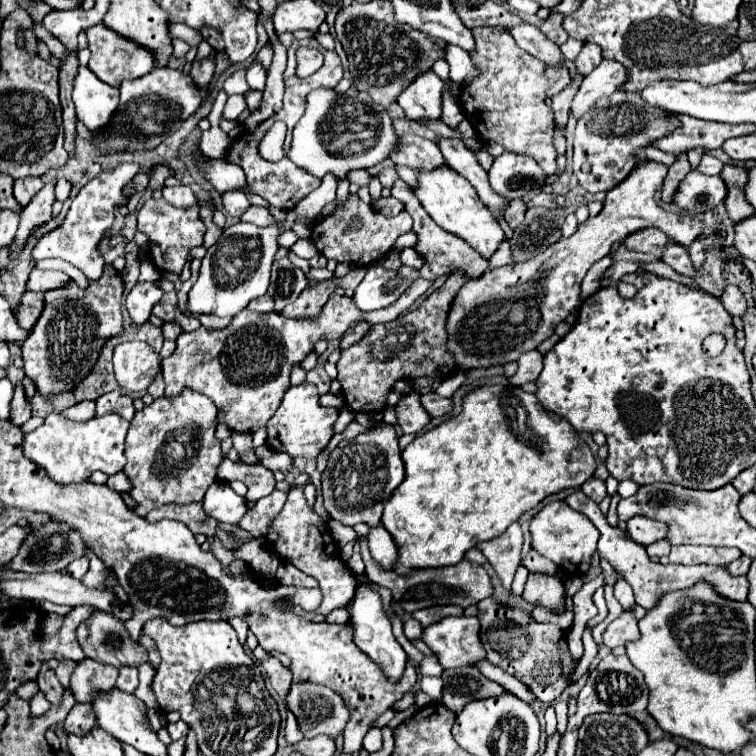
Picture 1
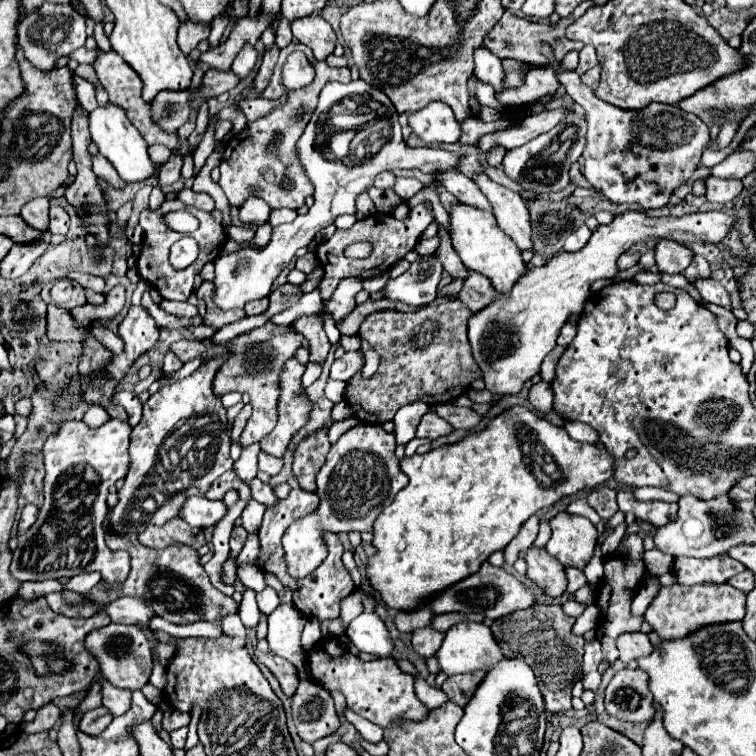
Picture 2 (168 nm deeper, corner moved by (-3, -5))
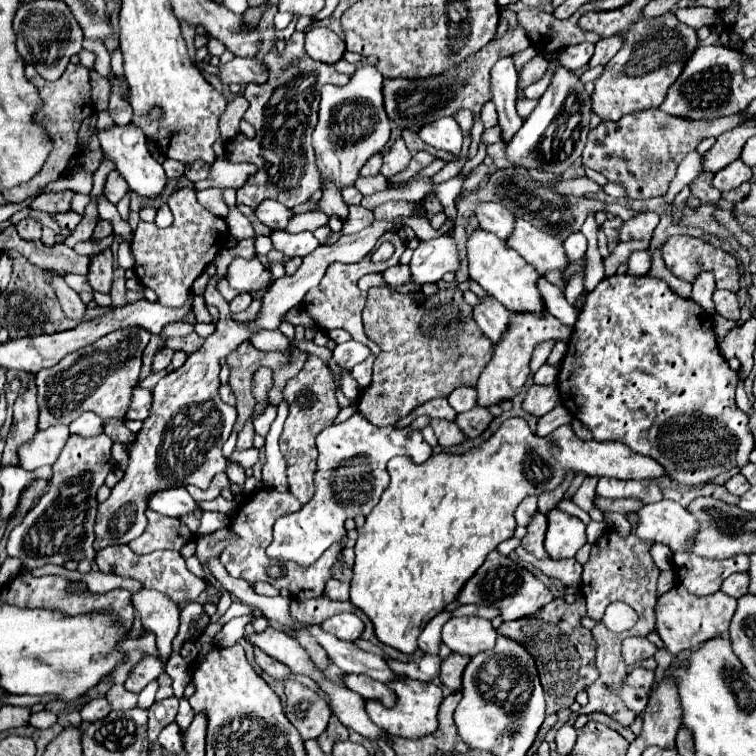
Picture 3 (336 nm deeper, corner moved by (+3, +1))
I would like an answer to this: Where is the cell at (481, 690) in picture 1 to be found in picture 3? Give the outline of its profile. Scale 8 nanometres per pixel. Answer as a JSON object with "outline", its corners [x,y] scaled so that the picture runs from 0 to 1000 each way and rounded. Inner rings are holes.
{"outline":[[[595,865],[590,873],[585,873],[585,889],[582,889],[585,905],[593,907],[595,913],[606,913],[611,905],[611,889],[619,873],[622,870],[614,870],[611,865]]]}

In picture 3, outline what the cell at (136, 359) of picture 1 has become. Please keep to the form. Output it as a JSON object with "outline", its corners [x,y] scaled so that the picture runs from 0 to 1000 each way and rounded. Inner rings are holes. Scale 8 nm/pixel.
{"outline":[[[63,368],[63,370],[66,370],[66,376],[69,376],[69,381],[71,381],[74,392],[77,392],[77,399],[79,399],[85,415],[87,415],[90,421],[108,423],[114,405],[111,405],[111,399],[106,397],[106,392],[85,373],[85,368]]]}

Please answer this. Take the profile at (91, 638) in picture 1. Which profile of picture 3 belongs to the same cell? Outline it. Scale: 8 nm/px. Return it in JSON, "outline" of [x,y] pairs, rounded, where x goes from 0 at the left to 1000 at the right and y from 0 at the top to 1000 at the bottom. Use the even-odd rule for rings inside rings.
{"outline":[[[190,868],[188,876],[180,878],[180,884],[175,886],[175,892],[169,894],[169,899],[167,899],[164,907],[167,907],[172,915],[183,918],[183,915],[188,915],[188,913],[193,910],[196,902],[206,899],[214,889],[217,889],[217,878],[212,878],[209,870],[204,870],[204,868]]]}

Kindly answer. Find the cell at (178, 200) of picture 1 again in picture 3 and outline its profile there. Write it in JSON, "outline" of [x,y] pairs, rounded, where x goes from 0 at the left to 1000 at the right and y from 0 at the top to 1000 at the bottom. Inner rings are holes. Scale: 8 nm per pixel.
{"outline":[[[275,249],[275,251],[262,251],[262,267],[275,275],[280,283],[291,286],[291,288],[299,288],[302,286],[302,272],[294,262],[294,251],[286,251],[286,249]]]}

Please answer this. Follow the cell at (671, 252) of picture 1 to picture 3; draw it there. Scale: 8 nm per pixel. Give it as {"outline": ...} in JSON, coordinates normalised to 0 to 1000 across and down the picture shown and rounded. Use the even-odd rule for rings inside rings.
{"outline":[[[947,384],[944,386],[944,402],[947,402],[947,410],[952,418],[971,423],[971,426],[979,423],[979,402],[976,402],[974,389],[968,389],[963,384]]]}

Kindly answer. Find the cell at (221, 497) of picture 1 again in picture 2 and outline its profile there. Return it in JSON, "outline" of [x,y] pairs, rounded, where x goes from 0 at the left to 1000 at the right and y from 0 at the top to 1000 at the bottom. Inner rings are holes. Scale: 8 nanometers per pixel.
{"outline":[[[251,659],[246,661],[238,685],[243,685],[257,698],[286,696],[299,683],[296,661],[275,661],[275,659]]]}

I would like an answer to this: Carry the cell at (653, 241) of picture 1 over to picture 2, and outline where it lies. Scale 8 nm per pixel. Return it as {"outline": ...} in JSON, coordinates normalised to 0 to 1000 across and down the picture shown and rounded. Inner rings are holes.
{"outline":[[[870,317],[865,325],[865,336],[868,352],[884,362],[905,360],[915,347],[915,331],[892,317]]]}

